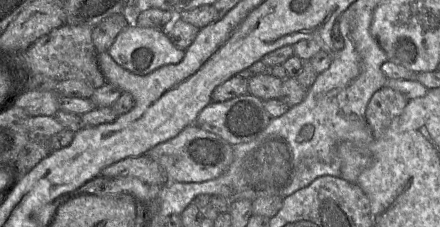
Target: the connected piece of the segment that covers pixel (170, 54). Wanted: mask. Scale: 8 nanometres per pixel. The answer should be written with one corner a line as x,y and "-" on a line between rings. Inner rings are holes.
132,20
117,35
107,52
120,66
138,75
149,74
164,65
177,64
185,55
185,50
172,44
165,30
140,27

